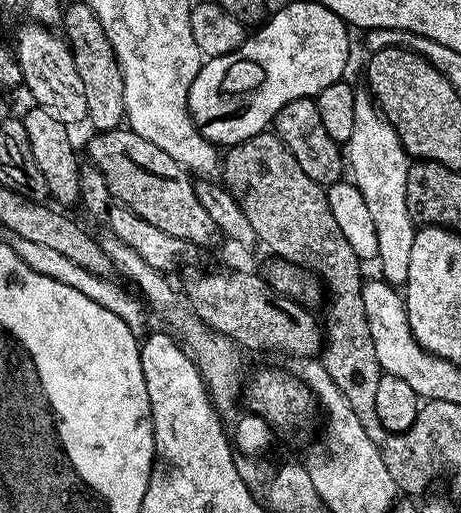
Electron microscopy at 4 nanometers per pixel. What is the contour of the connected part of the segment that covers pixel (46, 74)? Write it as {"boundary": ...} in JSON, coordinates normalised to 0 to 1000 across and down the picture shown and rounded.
{"boundary":[[[56,49],[39,60],[39,92],[35,90],[35,109],[41,131],[48,136],[48,160],[54,173],[65,175],[72,199],[85,209],[104,212],[121,236],[145,244],[180,238],[191,220],[191,195],[182,191],[182,164],[174,158],[174,142],[165,142],[165,119],[152,101],[152,86],[143,82],[132,66],[115,68],[111,55],[100,49]]]}

